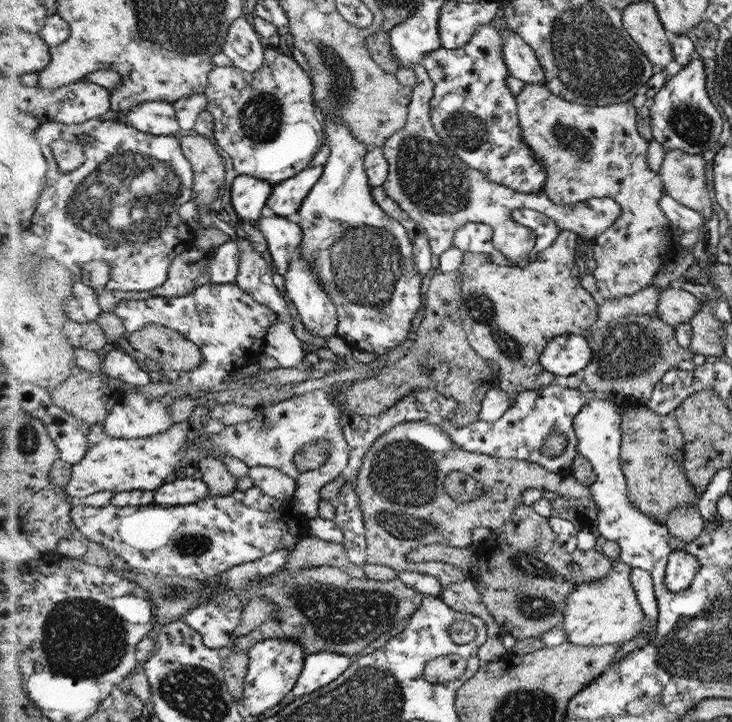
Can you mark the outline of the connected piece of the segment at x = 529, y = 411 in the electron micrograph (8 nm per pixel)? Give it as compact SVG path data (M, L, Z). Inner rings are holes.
M548 385L533 391L524 391L516 396L508 410L494 422L478 419L464 427L457 427L452 421L441 419L438 426L444 429L451 440L468 452L497 456L501 459L516 459L522 462L538 464L550 473L571 475L575 456L578 455L578 436L574 429L574 418L588 403L596 397L602 398L601 392L585 388L573 389ZM552 432L561 432L567 438L567 447L558 456L545 455L543 442Z

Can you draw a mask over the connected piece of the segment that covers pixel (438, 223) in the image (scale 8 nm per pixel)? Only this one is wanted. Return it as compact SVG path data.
M420 62L413 64L410 69L416 73L417 83L411 96L407 124L381 147L389 164L389 173L382 189L390 200L394 200L400 209L406 211L411 220L424 228L431 253L440 256L453 248L456 232L464 225L474 222L490 224L494 230L494 248L508 260L521 264L536 246L536 234L527 226L516 223L513 212L536 210L556 222L561 231L570 230L588 240L603 234L620 217L622 207L608 198L592 198L586 203L560 206L543 191L524 194L507 188L507 185L488 180L485 172L473 169L451 149L442 145L442 137L431 120L435 83Z

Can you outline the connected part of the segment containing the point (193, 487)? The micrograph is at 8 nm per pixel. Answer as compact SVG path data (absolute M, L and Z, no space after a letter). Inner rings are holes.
M188 475L176 482L167 482L156 491L155 504L167 507L191 505L207 499L211 495L211 485L203 478L194 479Z

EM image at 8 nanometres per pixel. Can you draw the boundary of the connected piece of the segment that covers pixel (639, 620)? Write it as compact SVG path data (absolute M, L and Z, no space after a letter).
M617 560L604 578L580 584L568 597L562 622L571 643L582 646L624 644L642 634L644 615L631 580L631 565Z

